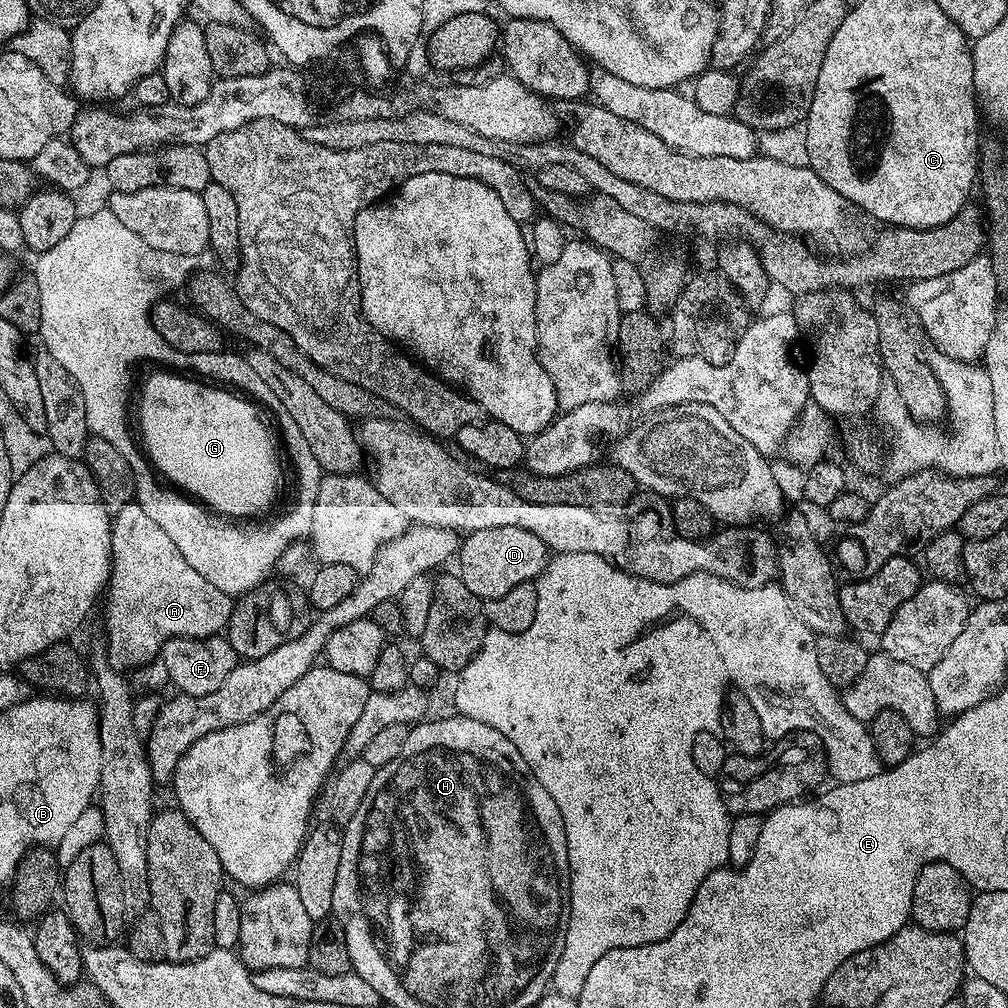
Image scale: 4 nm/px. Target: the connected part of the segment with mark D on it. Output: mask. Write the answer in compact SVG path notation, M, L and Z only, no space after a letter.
M498 526L486 530L474 530L460 541L458 575L466 582L466 590L479 600L502 598L514 590L514 586L533 583L544 572L550 559L550 550L542 538L530 534L530 530L521 530L518 526Z

